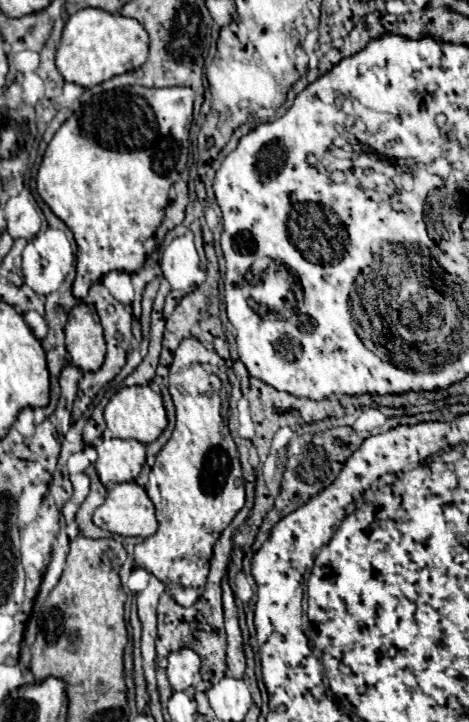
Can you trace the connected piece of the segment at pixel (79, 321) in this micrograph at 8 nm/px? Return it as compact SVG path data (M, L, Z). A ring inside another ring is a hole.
M82 302L72 308L64 332L70 364L80 368L82 372L96 372L104 364L106 342L92 304Z

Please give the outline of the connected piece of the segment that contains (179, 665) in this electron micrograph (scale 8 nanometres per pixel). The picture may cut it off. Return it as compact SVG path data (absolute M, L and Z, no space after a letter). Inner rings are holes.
M182 648L168 656L166 672L172 690L186 690L188 686L192 686L198 670L200 670L200 656L196 656L196 652L192 652L190 648Z

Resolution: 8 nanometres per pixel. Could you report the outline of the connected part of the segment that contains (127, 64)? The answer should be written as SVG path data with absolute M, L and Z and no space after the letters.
M84 8L70 16L56 50L56 66L66 82L82 88L98 86L118 74L140 68L148 56L148 32L138 20L110 14L98 8Z

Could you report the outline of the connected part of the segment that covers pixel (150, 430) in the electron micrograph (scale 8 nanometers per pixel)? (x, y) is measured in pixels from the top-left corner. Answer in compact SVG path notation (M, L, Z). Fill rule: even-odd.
M130 386L122 388L118 394L114 394L104 408L104 420L108 424L108 430L116 438L128 438L128 440L138 440L142 444L154 442L164 428L168 426L166 410L162 404L162 396L156 394L150 386Z

